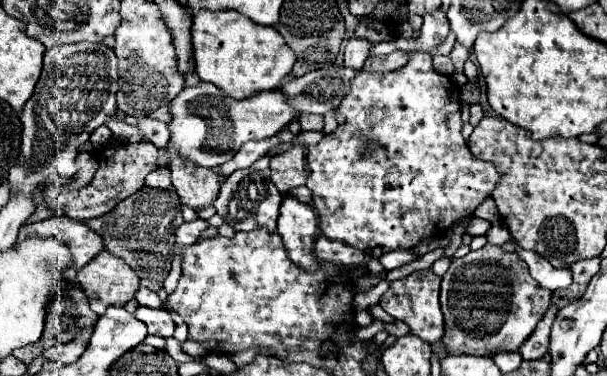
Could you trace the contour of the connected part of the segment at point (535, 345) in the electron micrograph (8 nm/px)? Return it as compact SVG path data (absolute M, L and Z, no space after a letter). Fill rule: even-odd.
M551 304L547 313L543 315L543 319L537 323L535 331L525 339L523 347L519 347L519 353L523 359L539 359L547 353L549 347L549 331L551 331L551 323L557 315L557 307Z

